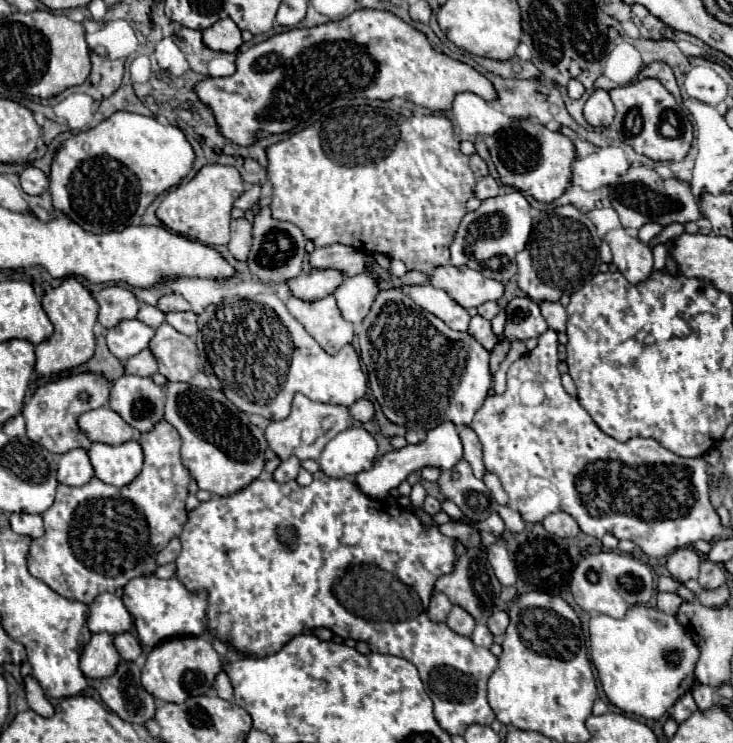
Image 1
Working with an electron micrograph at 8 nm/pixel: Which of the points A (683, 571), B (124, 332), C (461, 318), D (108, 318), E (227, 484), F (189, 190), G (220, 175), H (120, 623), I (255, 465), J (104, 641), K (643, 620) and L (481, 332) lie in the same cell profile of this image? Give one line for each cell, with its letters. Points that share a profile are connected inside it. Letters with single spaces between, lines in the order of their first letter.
A
B
C
D
E I
F G
H
J
K
L

